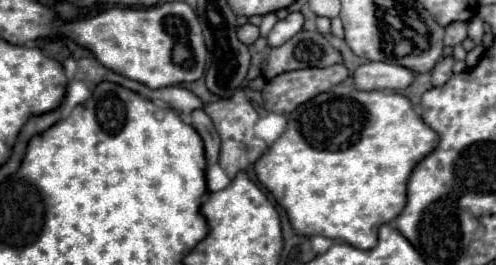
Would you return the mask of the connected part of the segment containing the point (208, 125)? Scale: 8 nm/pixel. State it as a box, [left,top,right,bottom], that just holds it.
[191,110,219,164]

